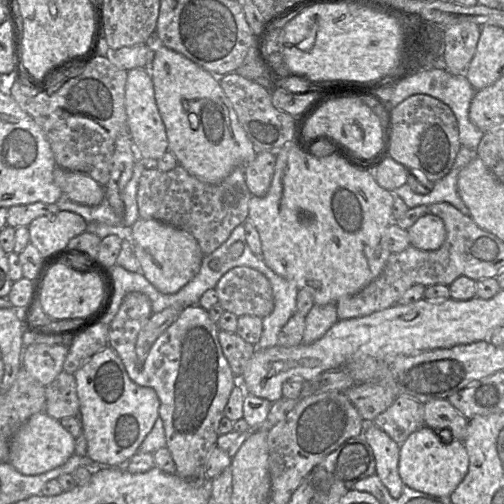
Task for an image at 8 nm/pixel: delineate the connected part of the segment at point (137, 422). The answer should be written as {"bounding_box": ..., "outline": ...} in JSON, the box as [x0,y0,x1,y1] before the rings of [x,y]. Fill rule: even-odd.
{"bounding_box":[75,346,160,467],"outline":[[[107,346],[75,374],[79,419],[87,440],[87,456],[104,467],[124,467],[137,453],[159,417],[160,400],[154,389],[133,382],[117,353]]]}

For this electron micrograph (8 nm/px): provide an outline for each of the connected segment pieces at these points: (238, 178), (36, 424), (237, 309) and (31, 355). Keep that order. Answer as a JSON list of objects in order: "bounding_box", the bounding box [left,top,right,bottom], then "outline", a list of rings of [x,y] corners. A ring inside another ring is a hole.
[{"bounding_box":[137,164,252,256],"outline":[[[179,164],[167,172],[162,172],[154,166],[148,166],[138,183],[137,206],[139,218],[154,219],[190,233],[205,256],[218,249],[229,238],[232,231],[245,222],[248,218],[251,197],[252,194],[245,182],[244,167],[234,169],[221,183],[210,185],[190,175]]]},{"bounding_box":[8,412,76,475],"outline":[[[45,412],[36,413],[11,439],[8,463],[23,475],[44,474],[64,465],[75,454],[75,445],[76,439],[62,426],[60,420]]]},{"bounding_box":[215,266,274,318],"outline":[[[239,266],[229,270],[215,286],[218,303],[237,317],[264,318],[274,309],[269,280],[256,269]]]},{"bounding_box":[23,344,69,386],"outline":[[[32,344],[24,347],[23,368],[42,386],[49,386],[63,371],[69,346]]]}]

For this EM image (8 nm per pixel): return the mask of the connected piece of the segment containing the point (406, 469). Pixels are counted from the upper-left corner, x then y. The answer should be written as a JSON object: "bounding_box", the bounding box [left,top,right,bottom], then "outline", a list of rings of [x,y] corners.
{"bounding_box":[398,426,469,497],"outline":[[[423,426],[413,432],[401,445],[398,471],[404,485],[436,497],[449,497],[465,478],[469,468],[469,456],[463,442],[440,441],[440,436]]]}

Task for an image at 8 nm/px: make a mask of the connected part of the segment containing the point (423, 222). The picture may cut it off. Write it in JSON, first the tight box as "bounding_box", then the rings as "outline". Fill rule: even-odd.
{"bounding_box":[408,214,445,250],"outline":[[[433,214],[421,216],[408,230],[410,246],[420,250],[438,250],[445,241],[443,220]]]}

